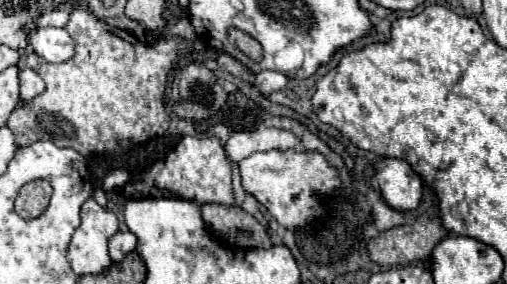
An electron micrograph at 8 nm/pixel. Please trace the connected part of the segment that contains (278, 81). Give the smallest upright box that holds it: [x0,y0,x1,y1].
[254,70,288,94]

